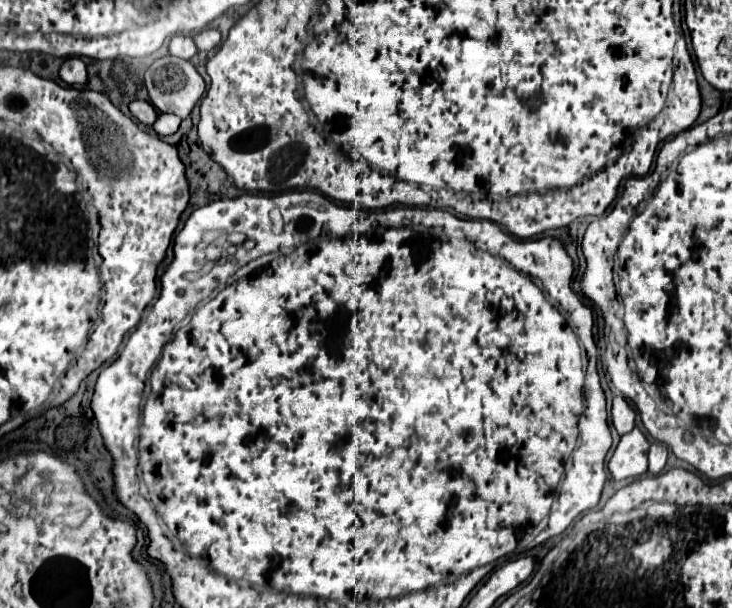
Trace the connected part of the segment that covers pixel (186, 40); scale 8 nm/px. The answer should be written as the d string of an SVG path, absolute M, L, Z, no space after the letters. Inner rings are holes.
M175 35L169 43L169 53L181 59L191 59L197 53L197 47L189 35Z

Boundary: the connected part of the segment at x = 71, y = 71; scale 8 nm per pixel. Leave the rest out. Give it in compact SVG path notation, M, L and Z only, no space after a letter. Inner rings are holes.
M67 57L59 69L59 75L67 85L85 85L87 83L85 63L79 57Z

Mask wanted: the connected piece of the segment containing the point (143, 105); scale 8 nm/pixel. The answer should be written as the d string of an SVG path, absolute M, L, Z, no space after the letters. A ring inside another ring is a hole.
M131 101L131 103L129 103L129 111L131 111L131 115L133 115L135 119L139 119L139 121L145 123L145 125L153 125L153 121L155 121L155 117L157 117L157 111L155 111L153 105L147 103L147 101Z

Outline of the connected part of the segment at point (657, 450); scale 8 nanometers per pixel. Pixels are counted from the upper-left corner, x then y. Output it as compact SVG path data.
M653 443L649 447L649 455L647 457L649 457L649 473L653 473L653 475L661 473L663 467L665 467L665 461L667 461L667 449L665 449L665 445Z

